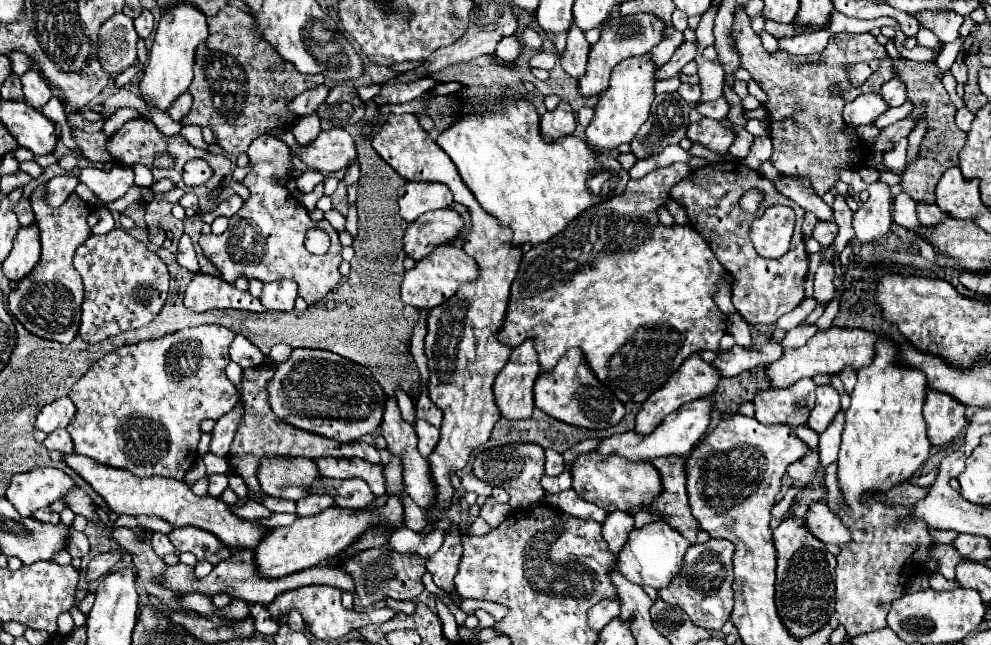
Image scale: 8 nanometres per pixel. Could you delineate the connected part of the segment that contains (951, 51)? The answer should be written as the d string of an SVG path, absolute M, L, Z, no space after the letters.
M960 36L955 40L955 42L945 44L939 53L936 64L939 66L939 78L943 75L944 72L949 70L955 59L957 54L962 46L962 40Z

